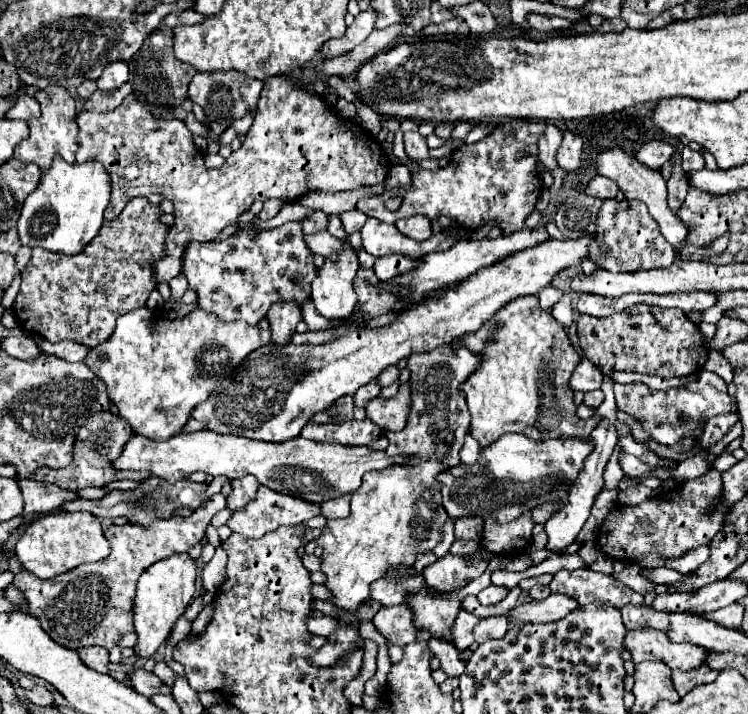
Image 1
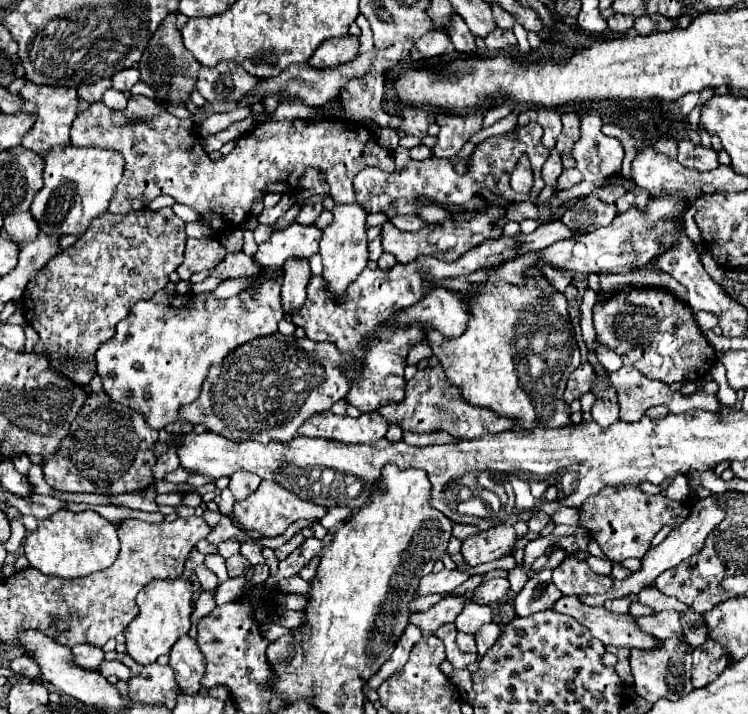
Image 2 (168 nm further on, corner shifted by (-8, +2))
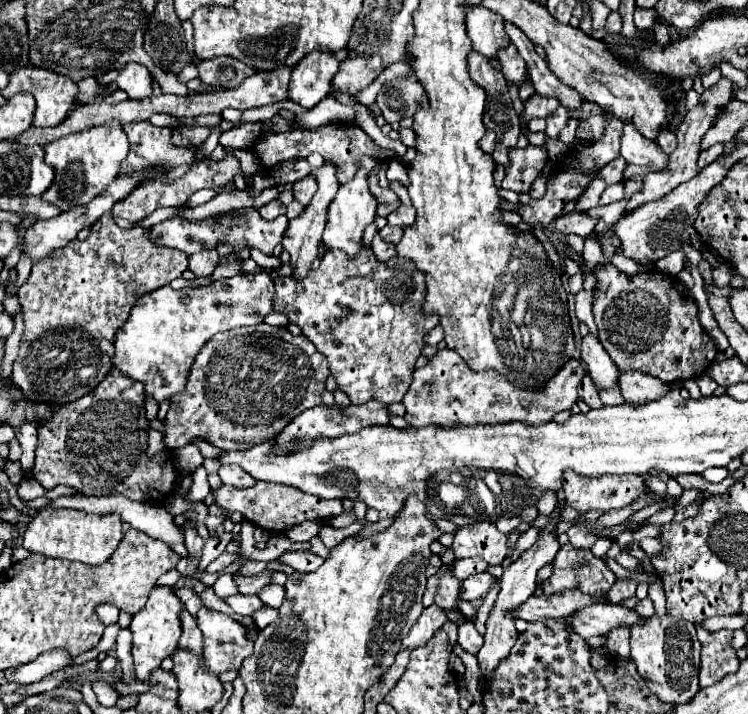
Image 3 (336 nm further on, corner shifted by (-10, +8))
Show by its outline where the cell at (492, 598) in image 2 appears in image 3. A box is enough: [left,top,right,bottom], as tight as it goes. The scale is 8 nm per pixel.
[462,572,496,602]

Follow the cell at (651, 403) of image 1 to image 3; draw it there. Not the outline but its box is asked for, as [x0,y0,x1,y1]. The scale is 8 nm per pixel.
[620,370,668,404]

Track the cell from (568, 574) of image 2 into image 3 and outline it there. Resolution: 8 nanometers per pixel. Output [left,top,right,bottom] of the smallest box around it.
[544,542,616,602]

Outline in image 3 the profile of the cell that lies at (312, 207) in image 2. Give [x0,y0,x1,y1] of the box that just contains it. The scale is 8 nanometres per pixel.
[292,176,316,206]

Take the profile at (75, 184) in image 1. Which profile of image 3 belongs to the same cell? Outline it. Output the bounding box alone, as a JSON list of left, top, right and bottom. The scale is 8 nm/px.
[42,120,128,212]

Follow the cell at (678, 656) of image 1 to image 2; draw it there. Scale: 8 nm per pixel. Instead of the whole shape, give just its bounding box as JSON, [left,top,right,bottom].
[554,596,662,650]

